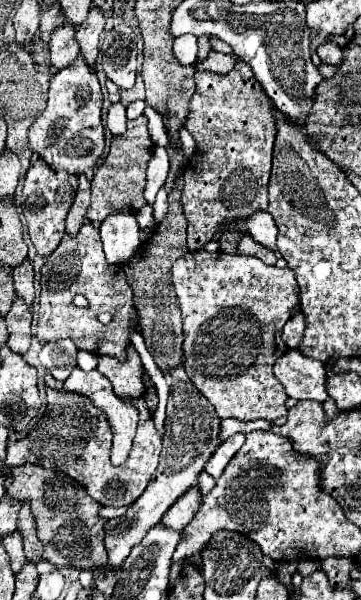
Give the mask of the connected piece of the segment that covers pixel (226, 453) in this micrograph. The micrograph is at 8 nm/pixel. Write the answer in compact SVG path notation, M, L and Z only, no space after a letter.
M235 434L235 436L231 436L231 438L227 438L227 440L215 450L215 454L211 456L211 460L207 462L205 472L209 472L213 478L219 478L219 476L221 476L221 470L229 464L229 460L235 456L235 452L243 446L243 440L245 440L245 434Z

